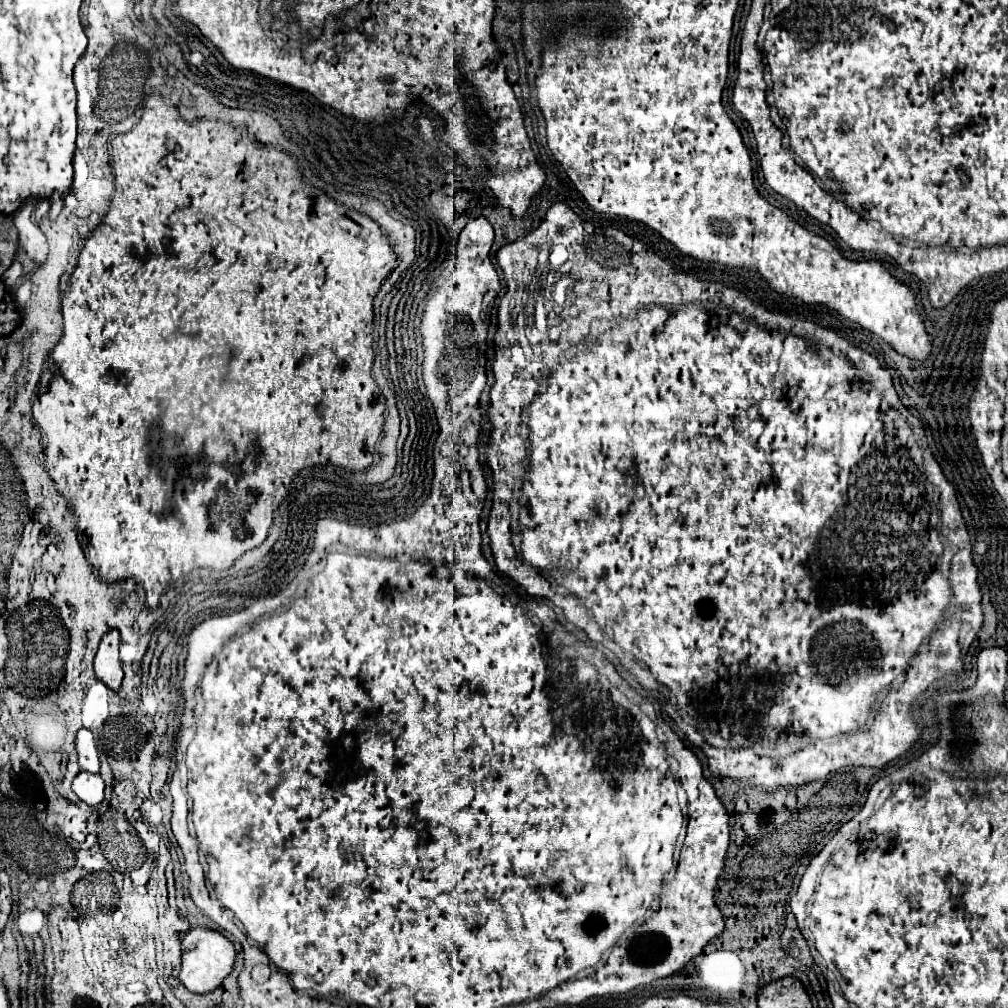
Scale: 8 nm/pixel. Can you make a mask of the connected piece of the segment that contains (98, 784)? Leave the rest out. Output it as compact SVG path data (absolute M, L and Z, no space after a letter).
M80 771L78 777L74 779L72 783L72 789L74 793L88 805L98 805L102 803L104 799L104 787L106 783L102 781L100 775L94 775L94 773L86 773L86 771Z

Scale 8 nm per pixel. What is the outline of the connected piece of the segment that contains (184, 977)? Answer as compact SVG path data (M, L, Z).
M196 927L190 929L184 939L182 939L182 971L180 971L180 981L184 983L186 989L192 993L212 993L222 985L222 981L232 973L234 961L236 961L236 949L234 945L218 931Z

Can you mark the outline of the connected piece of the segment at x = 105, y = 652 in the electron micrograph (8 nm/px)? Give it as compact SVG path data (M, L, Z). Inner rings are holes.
M112 629L100 641L100 649L94 657L96 677L102 683L106 683L112 691L118 691L122 685L122 679L124 679L122 661L118 657L118 647L120 647L120 633L116 629Z

